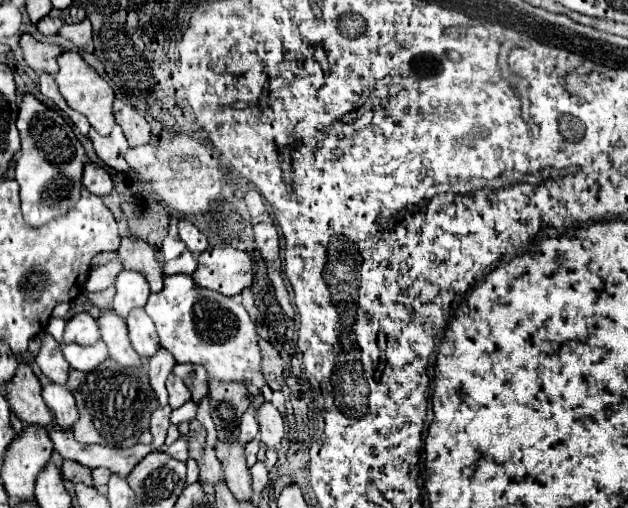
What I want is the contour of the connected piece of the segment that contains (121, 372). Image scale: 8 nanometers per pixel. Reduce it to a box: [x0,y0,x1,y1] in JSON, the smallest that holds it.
[66,360,156,448]

